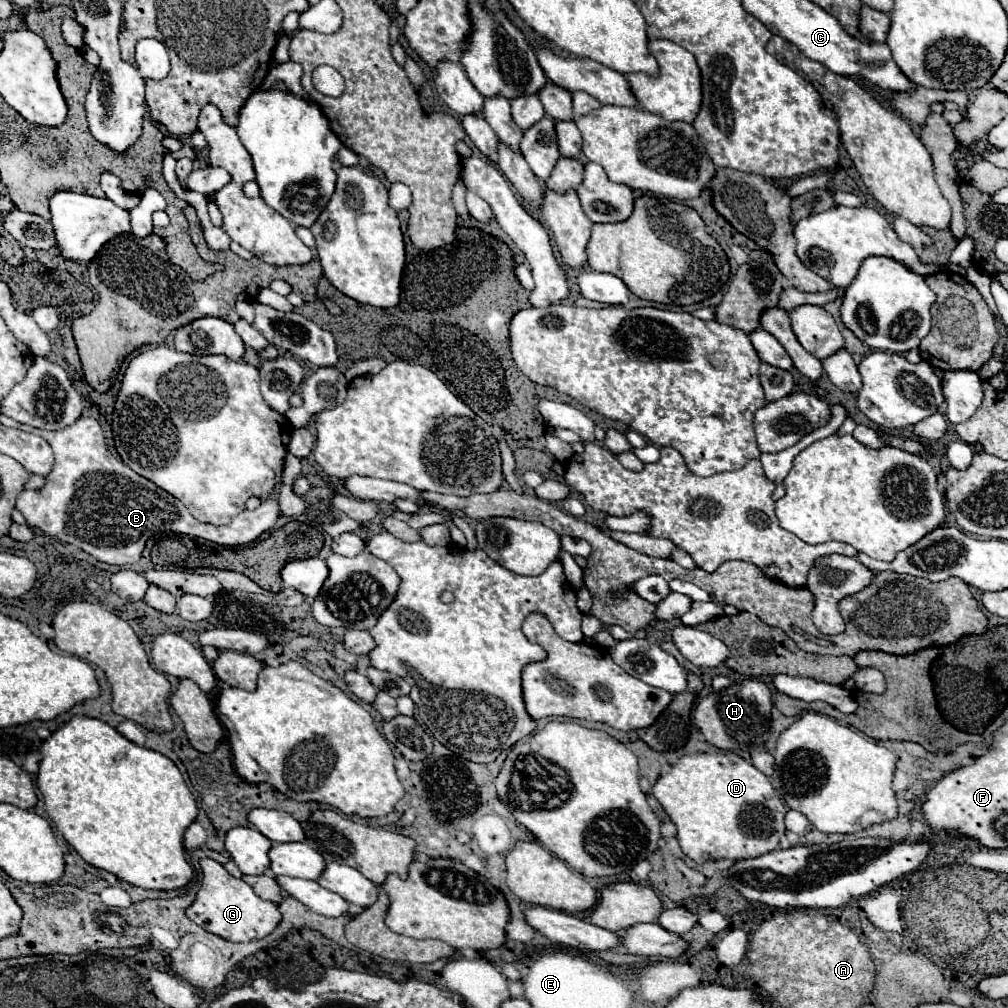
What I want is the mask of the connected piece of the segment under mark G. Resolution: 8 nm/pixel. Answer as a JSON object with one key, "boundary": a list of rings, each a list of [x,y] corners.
{"boundary":[[[201,859],[203,881],[197,893],[197,899],[187,909],[187,917],[195,921],[209,933],[215,933],[227,941],[255,941],[263,939],[277,929],[281,923],[281,913],[275,903],[263,901],[255,895],[255,891],[243,881],[225,871],[225,867],[213,859]]]}

